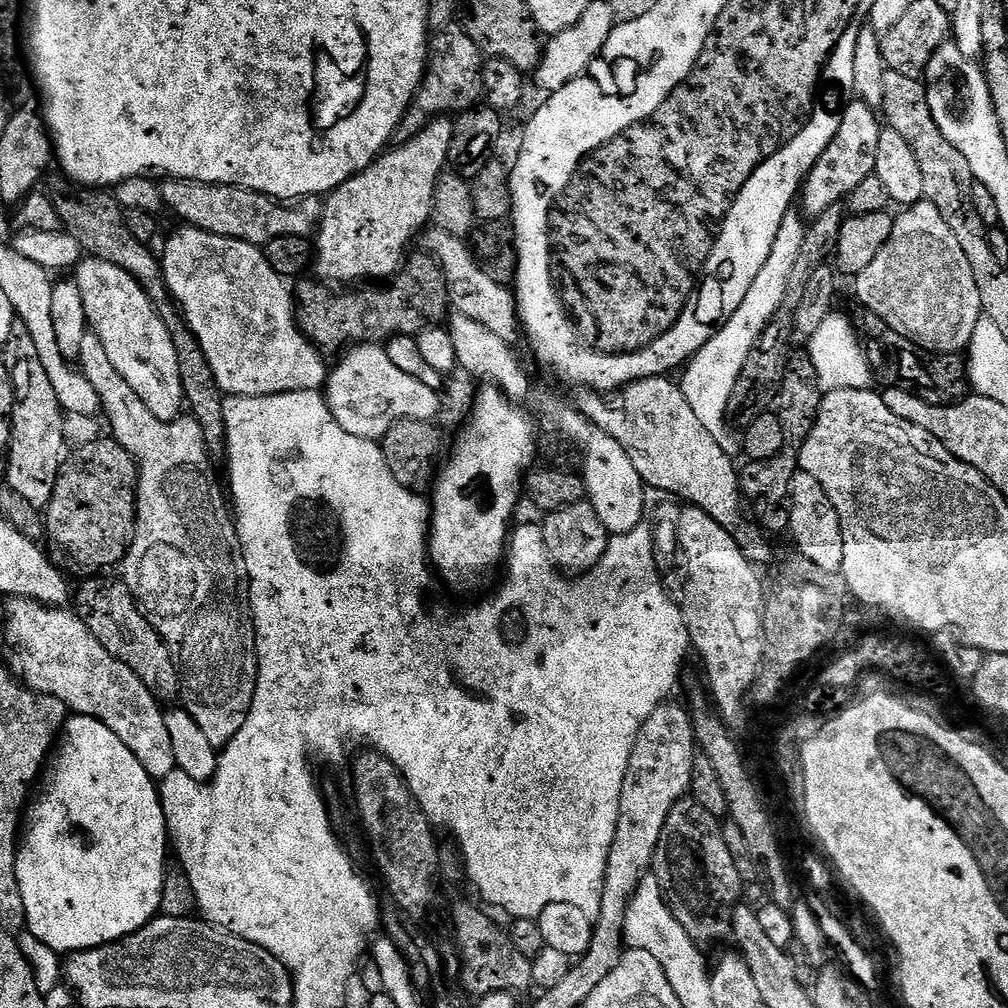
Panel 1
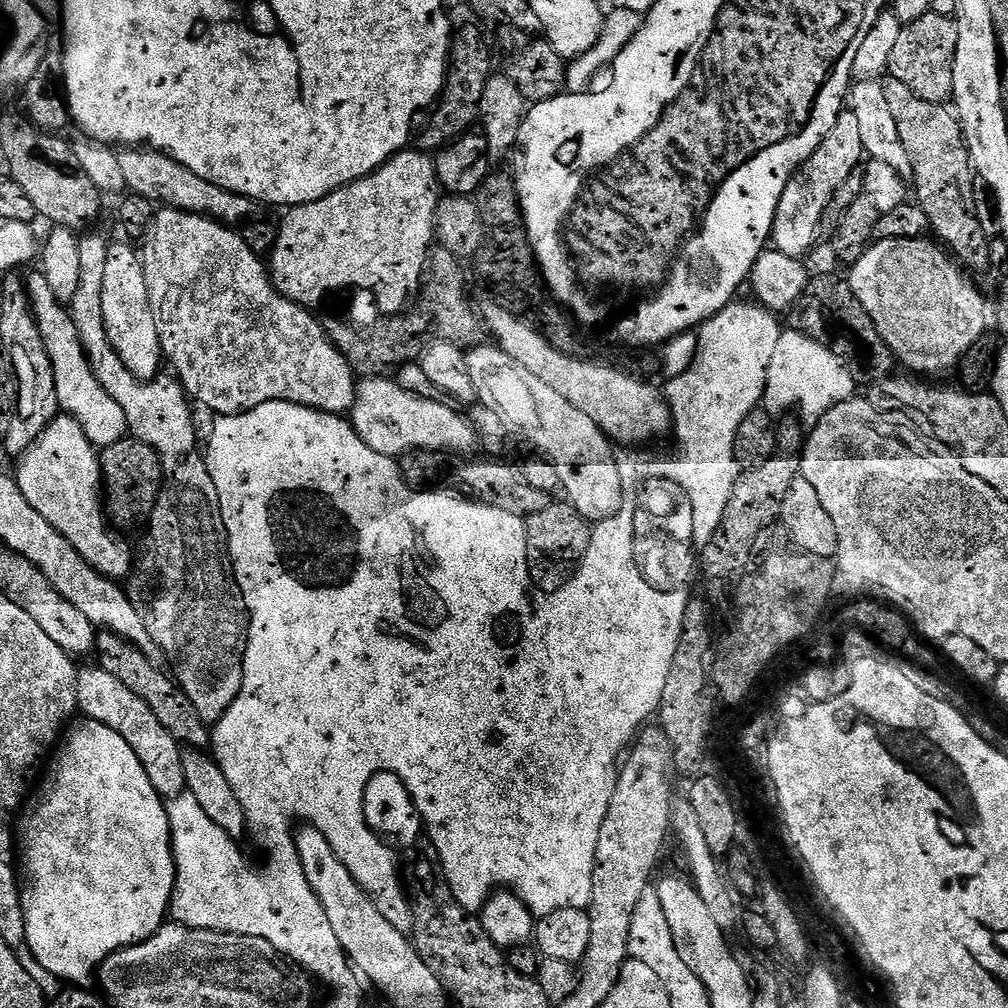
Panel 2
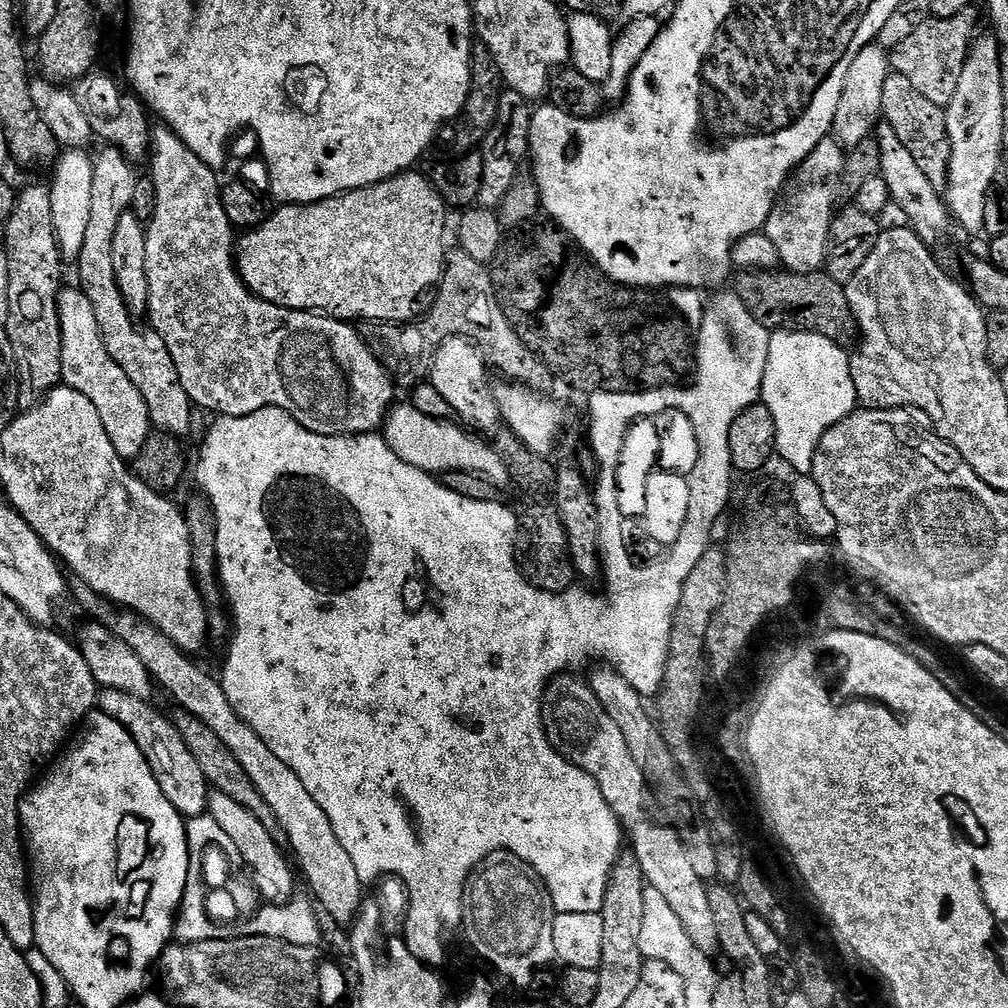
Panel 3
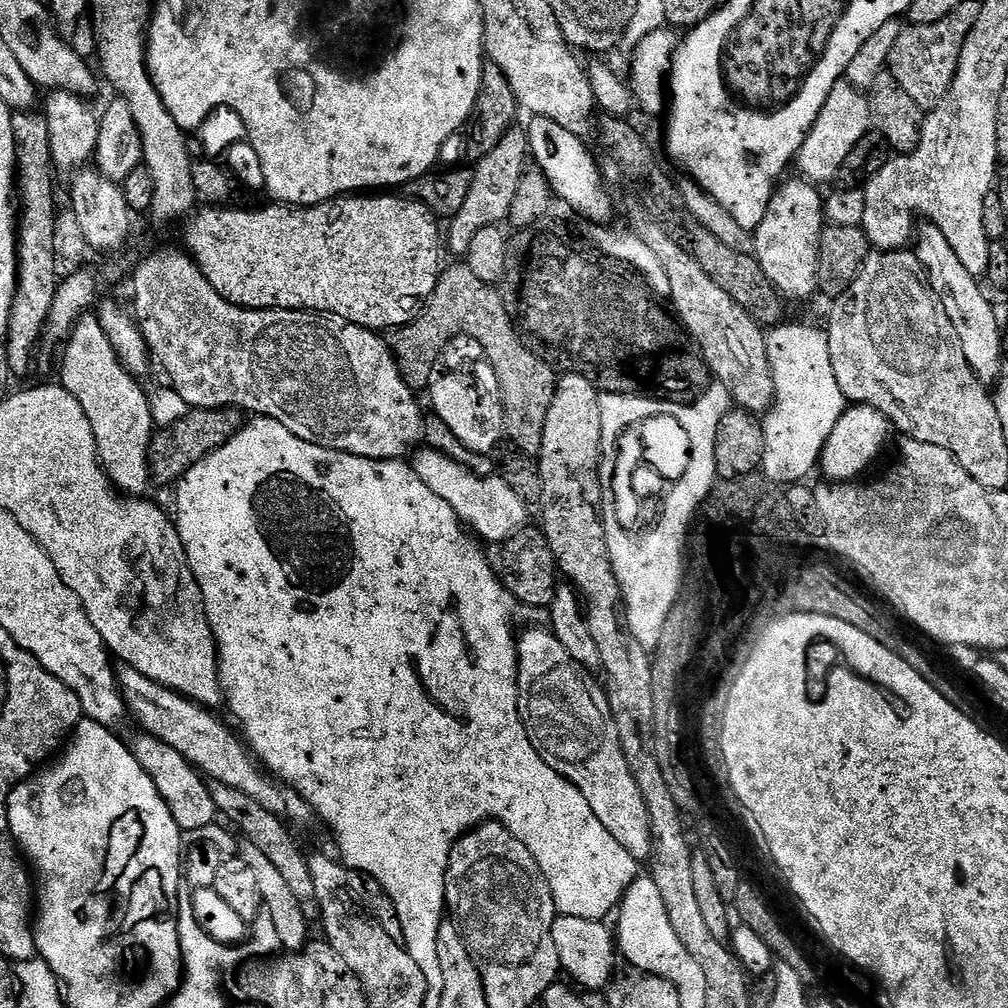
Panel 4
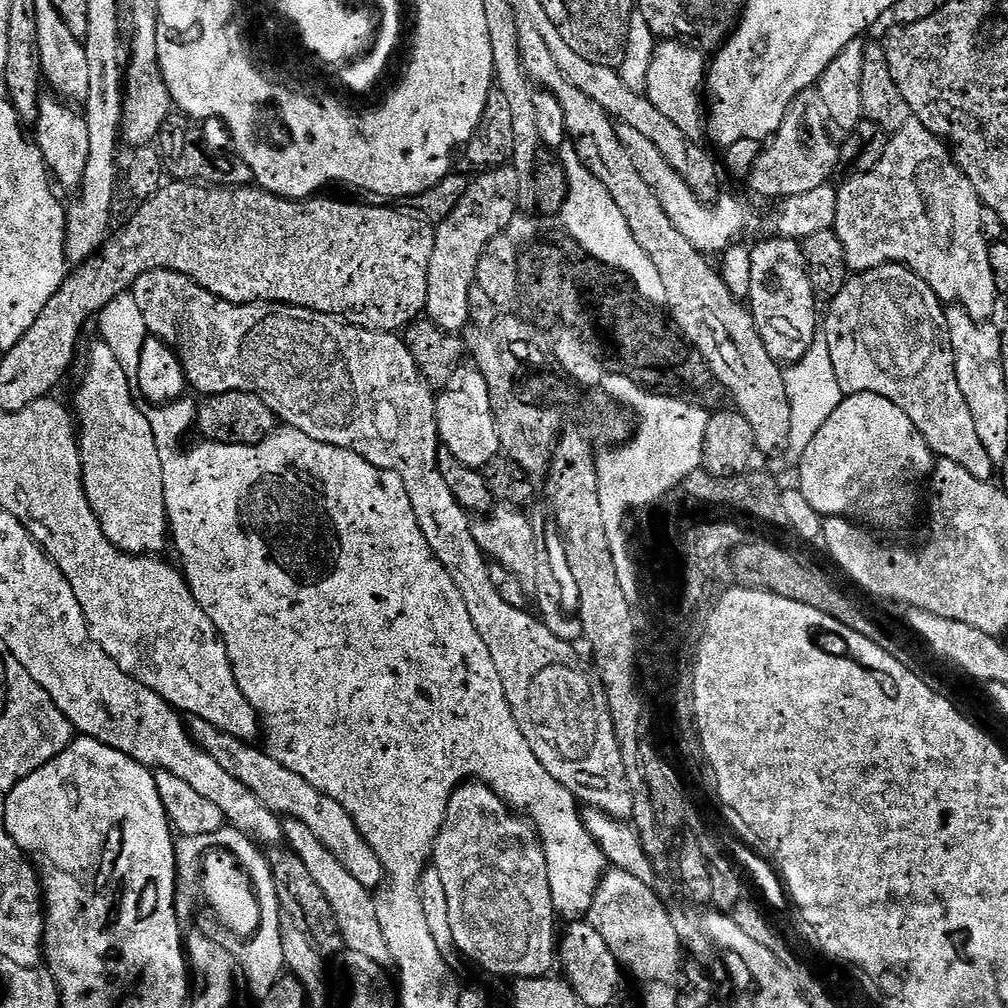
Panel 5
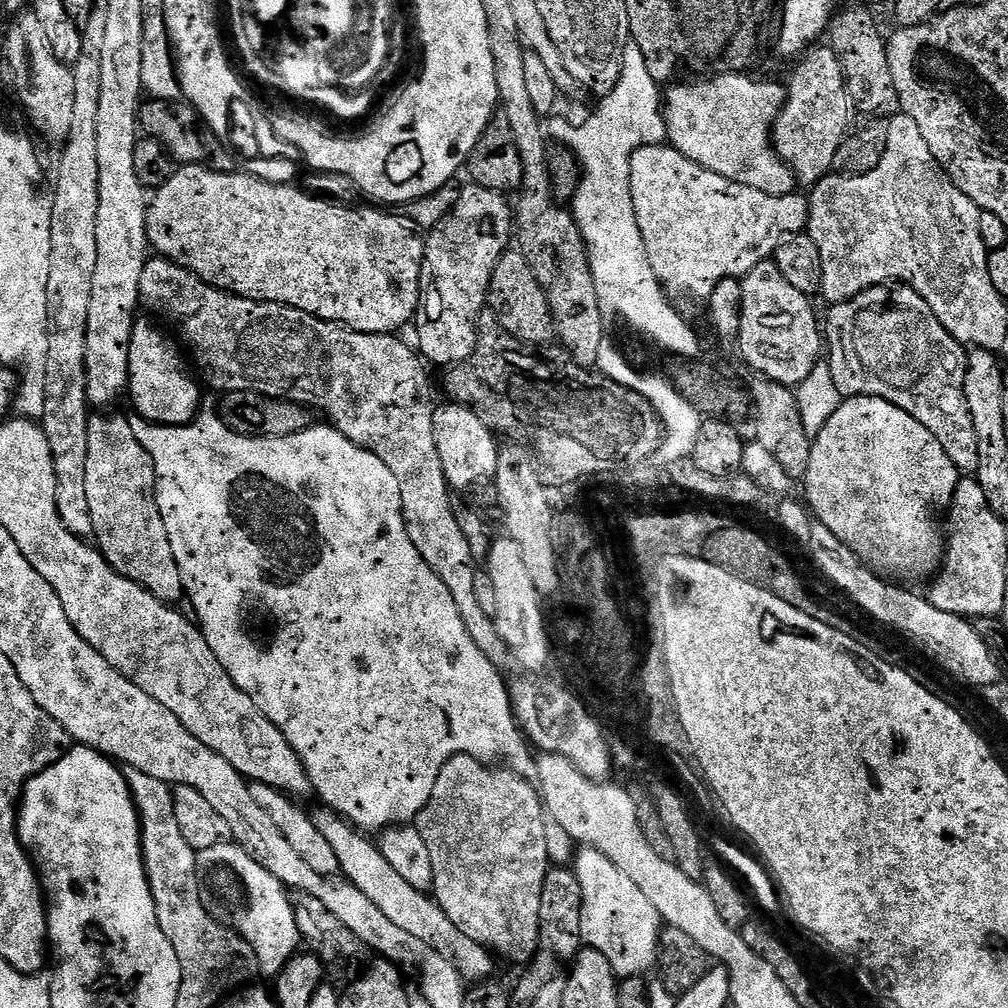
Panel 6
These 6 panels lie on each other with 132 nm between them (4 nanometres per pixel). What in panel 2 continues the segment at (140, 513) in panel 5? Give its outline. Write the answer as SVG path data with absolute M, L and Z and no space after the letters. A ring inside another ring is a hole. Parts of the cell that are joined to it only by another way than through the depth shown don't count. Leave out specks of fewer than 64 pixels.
M36 270L36 273L26 280L26 291L31 301L32 313L53 361L61 409L67 415L76 417L84 433L97 449L103 450L114 442L125 439L129 435L126 414L93 374L91 364L86 362L84 348L80 345L80 335L65 301L60 300L58 294L54 294L54 286L50 286L47 277L40 270Z

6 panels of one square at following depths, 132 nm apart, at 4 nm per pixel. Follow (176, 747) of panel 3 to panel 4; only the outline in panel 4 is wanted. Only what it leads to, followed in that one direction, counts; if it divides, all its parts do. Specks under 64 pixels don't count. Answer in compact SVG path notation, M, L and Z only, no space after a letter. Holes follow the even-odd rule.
M139 735L130 740L134 758L138 758L138 766L142 766L146 774L150 774L150 782L158 786L158 794L162 794L162 802L166 802L166 810L170 810L181 833L191 834L194 830L202 830L202 826L217 823L218 813L214 798L210 798L209 781L189 760L178 754L174 746L166 746L166 742L162 742L157 736Z

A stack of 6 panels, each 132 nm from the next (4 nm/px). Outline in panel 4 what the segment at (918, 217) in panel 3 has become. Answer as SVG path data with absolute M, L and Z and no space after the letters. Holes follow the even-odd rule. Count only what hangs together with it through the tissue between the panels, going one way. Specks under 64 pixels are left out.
M925 223L923 227L915 237L914 251L928 275L928 285L934 290L934 294L938 294L942 306L946 306L946 314L950 314L950 322L954 322L954 330L958 330L962 354L966 354L966 362L970 362L976 377L985 386L995 385L1002 376L1000 355L1004 352L1004 344L1000 341L1000 320L996 317L987 294L980 289L981 281L970 274L966 266L962 266L962 261L958 259L958 254L954 254L950 242L946 242L946 238L933 224Z

